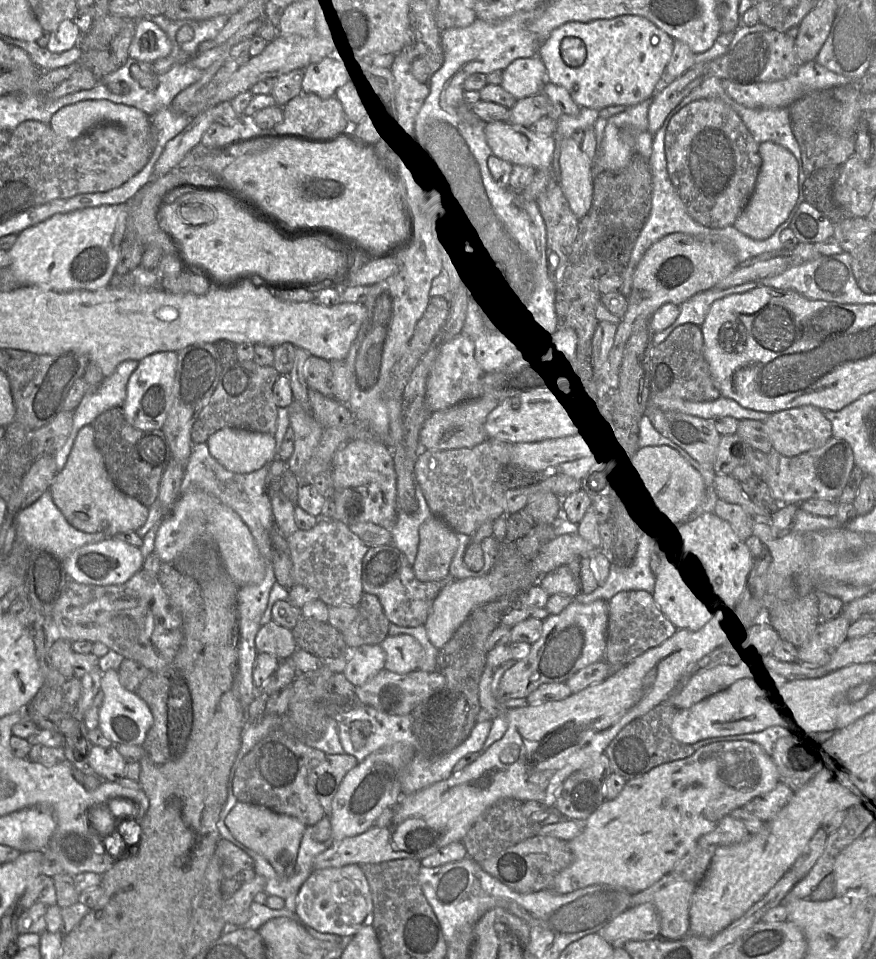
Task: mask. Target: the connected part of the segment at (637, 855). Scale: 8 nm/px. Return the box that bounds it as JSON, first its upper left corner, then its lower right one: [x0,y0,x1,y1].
[547,741,779,894]

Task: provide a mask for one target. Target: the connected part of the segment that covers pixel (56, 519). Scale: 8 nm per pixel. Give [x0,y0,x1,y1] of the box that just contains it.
[15,490,110,559]

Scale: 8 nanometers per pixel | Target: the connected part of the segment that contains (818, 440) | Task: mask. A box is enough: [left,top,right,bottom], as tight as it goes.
[764,405,833,457]

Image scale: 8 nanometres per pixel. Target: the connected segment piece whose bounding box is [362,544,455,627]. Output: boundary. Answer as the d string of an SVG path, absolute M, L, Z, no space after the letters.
M391 544L369 547L362 562L363 593L376 595L387 619L398 626L416 627L425 624L435 598L454 579L449 573L437 581L418 580L406 556Z

